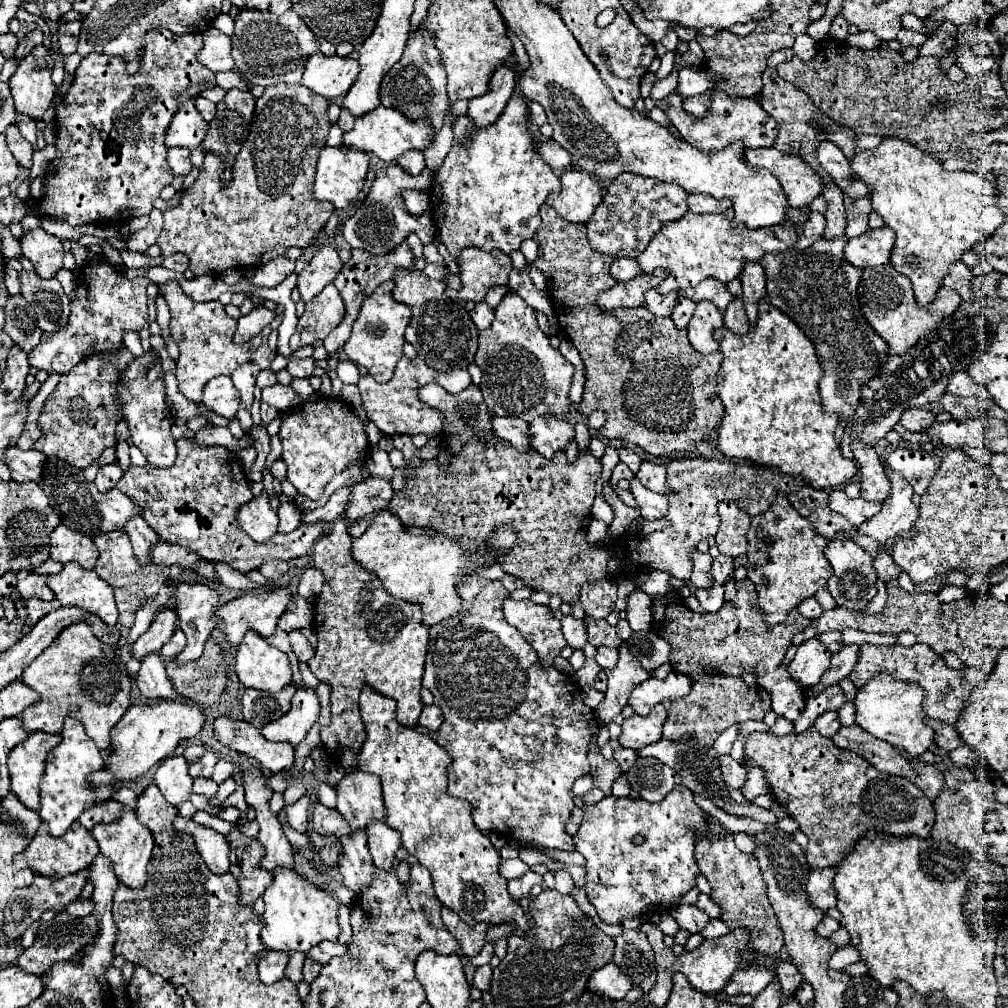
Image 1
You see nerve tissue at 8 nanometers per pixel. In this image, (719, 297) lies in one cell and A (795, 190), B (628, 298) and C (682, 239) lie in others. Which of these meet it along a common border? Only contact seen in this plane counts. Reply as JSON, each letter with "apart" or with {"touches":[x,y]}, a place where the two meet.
{"A":"apart","B":"apart","C":{"touches":[703,280]}}

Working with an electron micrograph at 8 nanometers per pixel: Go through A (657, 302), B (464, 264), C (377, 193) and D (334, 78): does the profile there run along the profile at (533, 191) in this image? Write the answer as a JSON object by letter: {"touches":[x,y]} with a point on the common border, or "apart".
{"A":"apart","B":{"touches":[482,249]},"C":{"touches":[432,180]},"D":"apart"}

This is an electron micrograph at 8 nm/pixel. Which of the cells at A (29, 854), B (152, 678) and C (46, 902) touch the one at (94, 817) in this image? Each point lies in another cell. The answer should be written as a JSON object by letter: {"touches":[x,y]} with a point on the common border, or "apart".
{"A":{"touches":[84,825]},"B":"apart","C":"apart"}

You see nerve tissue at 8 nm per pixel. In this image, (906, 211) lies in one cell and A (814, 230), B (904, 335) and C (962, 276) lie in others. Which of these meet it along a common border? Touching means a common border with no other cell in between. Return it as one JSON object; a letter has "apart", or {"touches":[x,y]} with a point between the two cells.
{"A":"apart","B":{"touches":[912,287]},"C":{"touches":[948,269]}}

